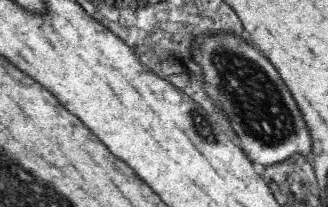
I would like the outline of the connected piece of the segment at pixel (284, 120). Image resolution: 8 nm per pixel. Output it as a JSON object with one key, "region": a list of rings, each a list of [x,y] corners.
{"region":[[[229,33],[224,35],[213,35],[212,37],[203,37],[200,40],[200,47],[195,49],[195,61],[201,67],[202,78],[207,84],[207,92],[219,102],[219,108],[223,108],[223,112],[227,114],[237,138],[247,157],[257,165],[258,169],[275,162],[283,162],[285,158],[289,158],[295,152],[301,152],[303,156],[311,159],[311,134],[305,126],[305,120],[293,100],[293,96],[289,94],[287,86],[283,84],[283,80],[279,78],[279,74],[275,72],[271,61],[261,56],[251,44],[243,39],[233,37]]]}

